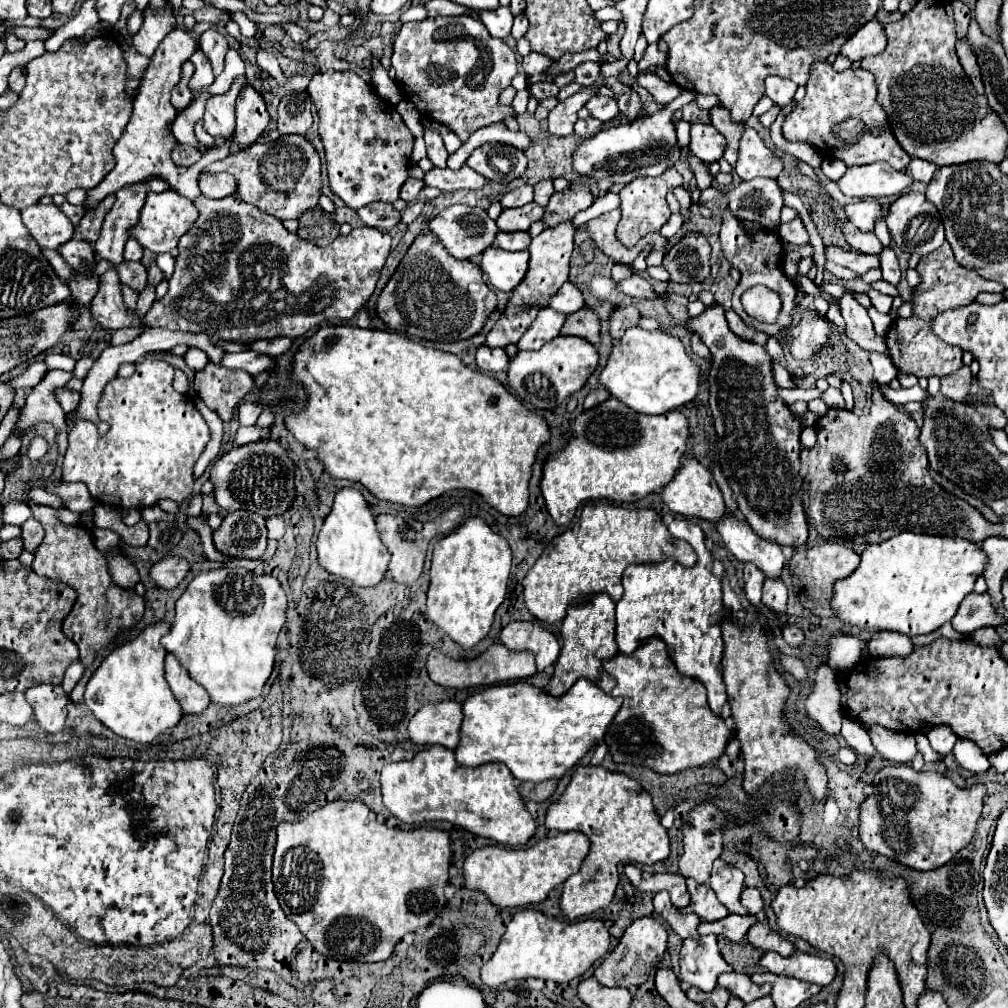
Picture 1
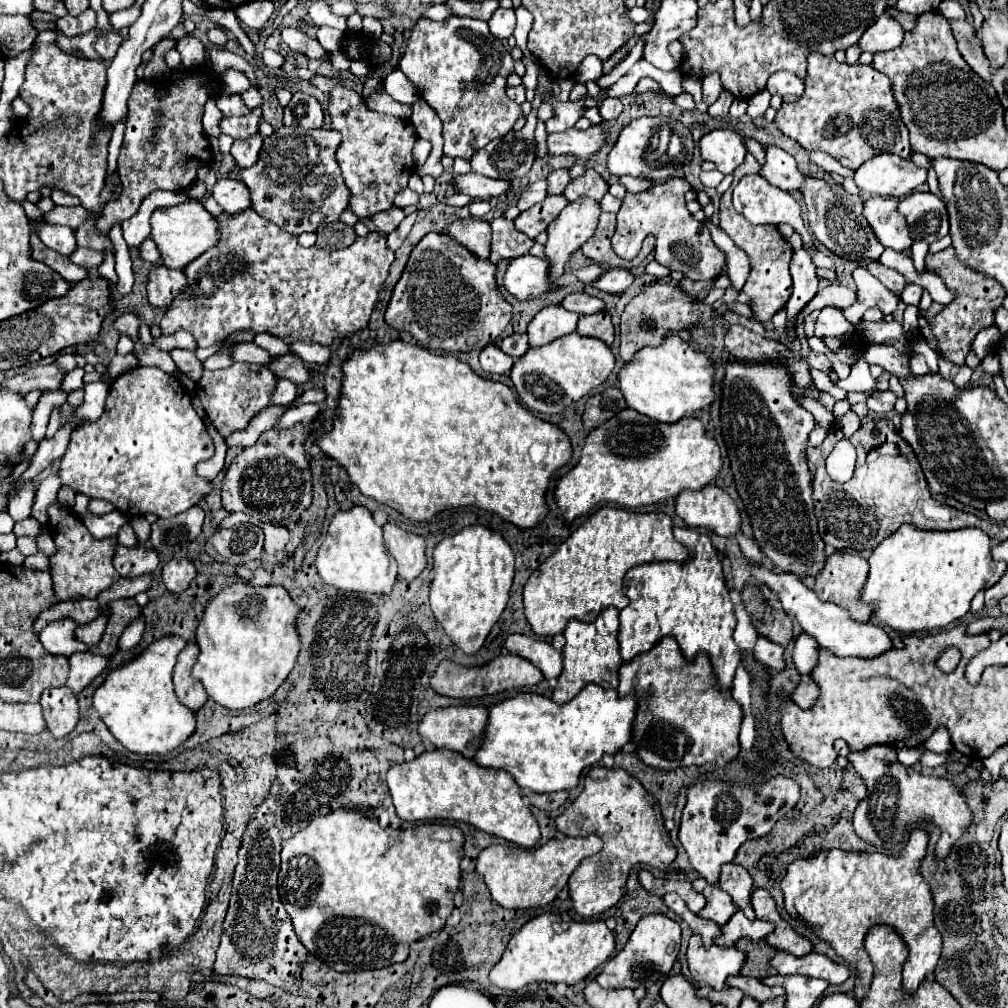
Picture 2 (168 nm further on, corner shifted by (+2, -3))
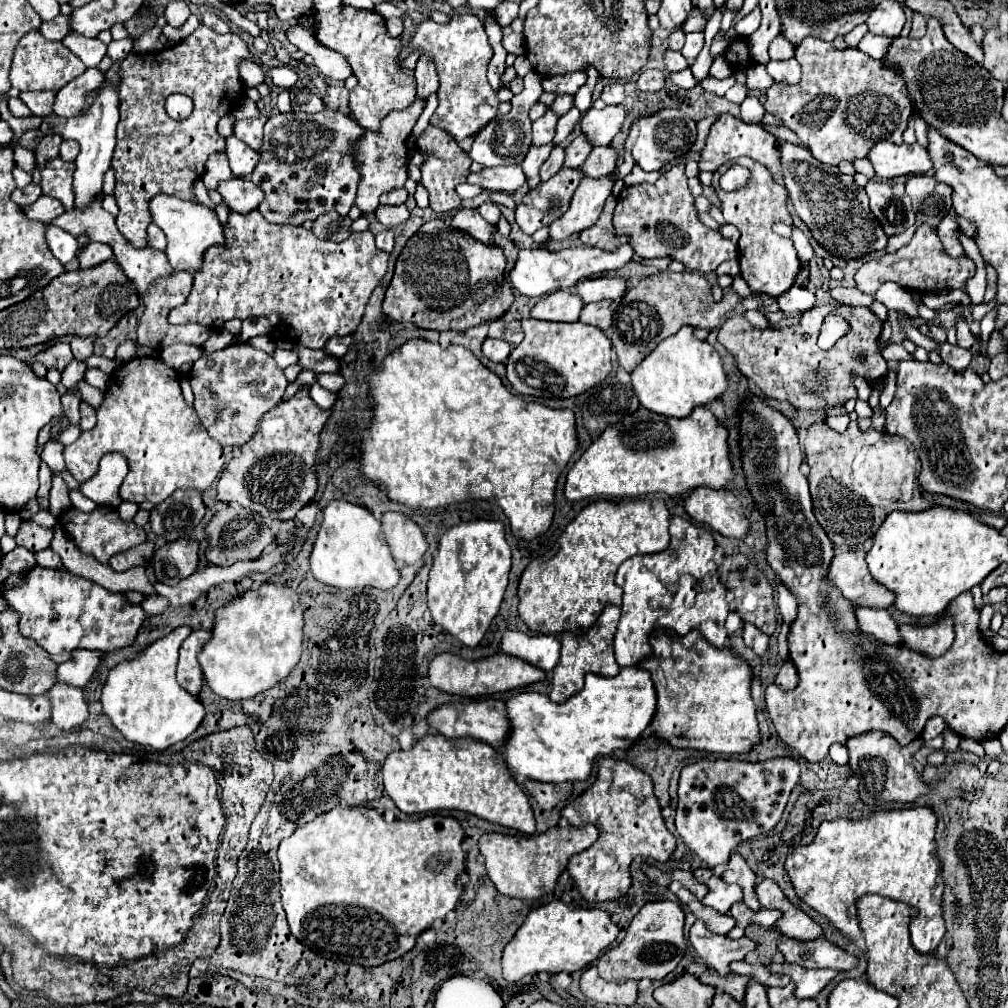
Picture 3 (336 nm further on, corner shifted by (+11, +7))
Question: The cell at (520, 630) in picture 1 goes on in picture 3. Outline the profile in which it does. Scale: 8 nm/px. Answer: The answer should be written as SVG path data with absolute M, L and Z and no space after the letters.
M507 631L501 641L501 651L523 659L543 671L551 671L559 663L559 639L555 635L527 635Z

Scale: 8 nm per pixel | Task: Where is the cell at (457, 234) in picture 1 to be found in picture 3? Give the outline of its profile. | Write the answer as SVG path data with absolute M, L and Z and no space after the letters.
M459 209L453 215L451 225L455 229L461 229L461 231L469 233L471 237L479 239L481 243L491 243L493 241L495 227L489 227L489 223L485 223L485 219L481 219L477 209Z

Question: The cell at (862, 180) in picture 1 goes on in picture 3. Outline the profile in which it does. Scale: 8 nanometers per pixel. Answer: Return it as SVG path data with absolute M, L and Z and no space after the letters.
M879 141L869 153L869 161L873 163L877 177L881 179L933 173L929 151L919 143L895 145L889 141Z

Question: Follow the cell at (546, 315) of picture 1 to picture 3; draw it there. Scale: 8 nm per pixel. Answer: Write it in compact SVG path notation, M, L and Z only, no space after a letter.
M557 291L541 299L533 311L531 317L543 319L543 321L563 321L563 323L575 323L579 321L583 303L579 295L573 295L569 291Z

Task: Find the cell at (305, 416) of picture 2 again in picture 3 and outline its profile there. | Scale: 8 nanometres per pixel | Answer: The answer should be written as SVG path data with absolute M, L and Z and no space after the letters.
M313 383L313 385L311 385L311 397L313 397L313 401L315 401L321 409L331 409L331 407L335 405L335 401L337 401L337 393L327 391L327 389L321 387L319 383Z

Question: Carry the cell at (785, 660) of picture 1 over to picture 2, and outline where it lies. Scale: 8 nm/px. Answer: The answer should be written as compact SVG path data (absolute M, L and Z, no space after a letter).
M758 637L756 645L754 645L754 657L760 663L774 669L774 671L782 671L786 667L786 663L784 663L784 647L768 641L766 637Z

